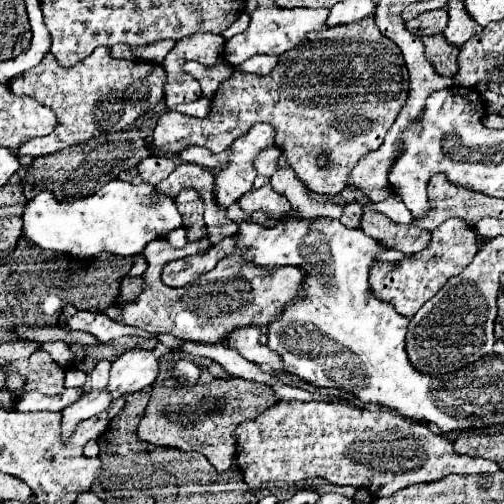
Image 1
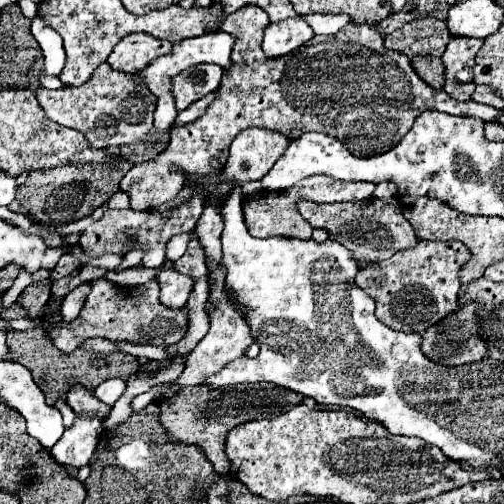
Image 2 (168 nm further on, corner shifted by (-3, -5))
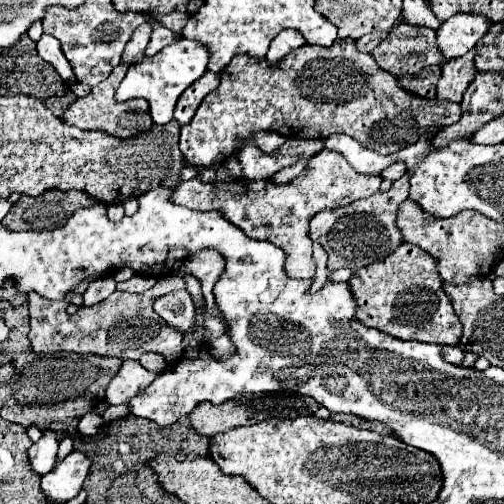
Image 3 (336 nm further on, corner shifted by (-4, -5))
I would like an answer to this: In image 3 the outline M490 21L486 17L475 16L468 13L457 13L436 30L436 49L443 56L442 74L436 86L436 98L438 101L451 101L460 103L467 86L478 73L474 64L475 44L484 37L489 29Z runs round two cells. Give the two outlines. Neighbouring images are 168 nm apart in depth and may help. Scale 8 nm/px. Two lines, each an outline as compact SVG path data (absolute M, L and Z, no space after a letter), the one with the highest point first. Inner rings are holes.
M457 13L441 23L439 29L436 30L436 49L439 49L440 56L443 56L442 62L452 61L474 50L475 44L486 35L489 26L490 21L486 17L468 13Z
M475 50L467 52L462 57L444 62L442 74L436 86L438 101L460 103L467 86L478 73L474 64Z

